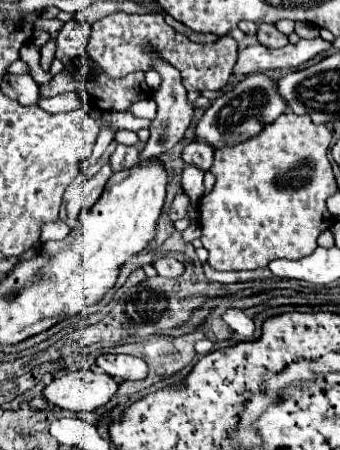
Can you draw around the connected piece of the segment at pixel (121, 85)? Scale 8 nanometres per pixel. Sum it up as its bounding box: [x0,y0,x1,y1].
[40,19,152,111]

